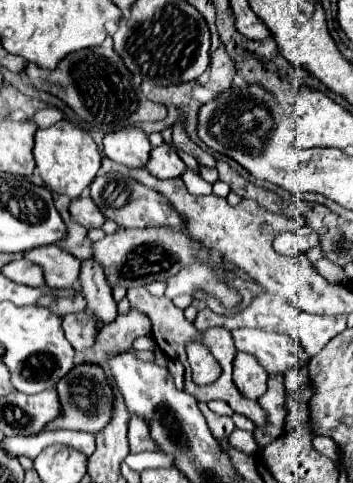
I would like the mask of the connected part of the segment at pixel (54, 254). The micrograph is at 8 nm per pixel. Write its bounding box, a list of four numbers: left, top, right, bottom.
[25,246,81,288]

